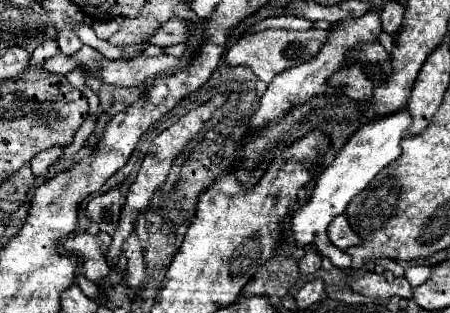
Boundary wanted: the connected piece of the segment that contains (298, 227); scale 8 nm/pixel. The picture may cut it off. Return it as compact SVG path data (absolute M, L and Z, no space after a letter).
M407 109L395 113L395 115L387 115L387 117L375 117L371 121L367 121L347 143L345 147L339 151L339 155L333 159L333 163L317 177L313 193L309 197L309 201L297 209L297 213L291 219L291 231L293 231L293 239L297 243L297 247L305 247L305 245L315 245L317 251L327 257L335 267L347 269L351 267L351 257L337 249L331 247L329 239L327 239L327 225L345 211L347 203L361 193L371 181L373 177L387 167L389 163L393 163L399 155L401 155L401 147L399 141L403 139L407 127L411 125L411 115L407 113Z

